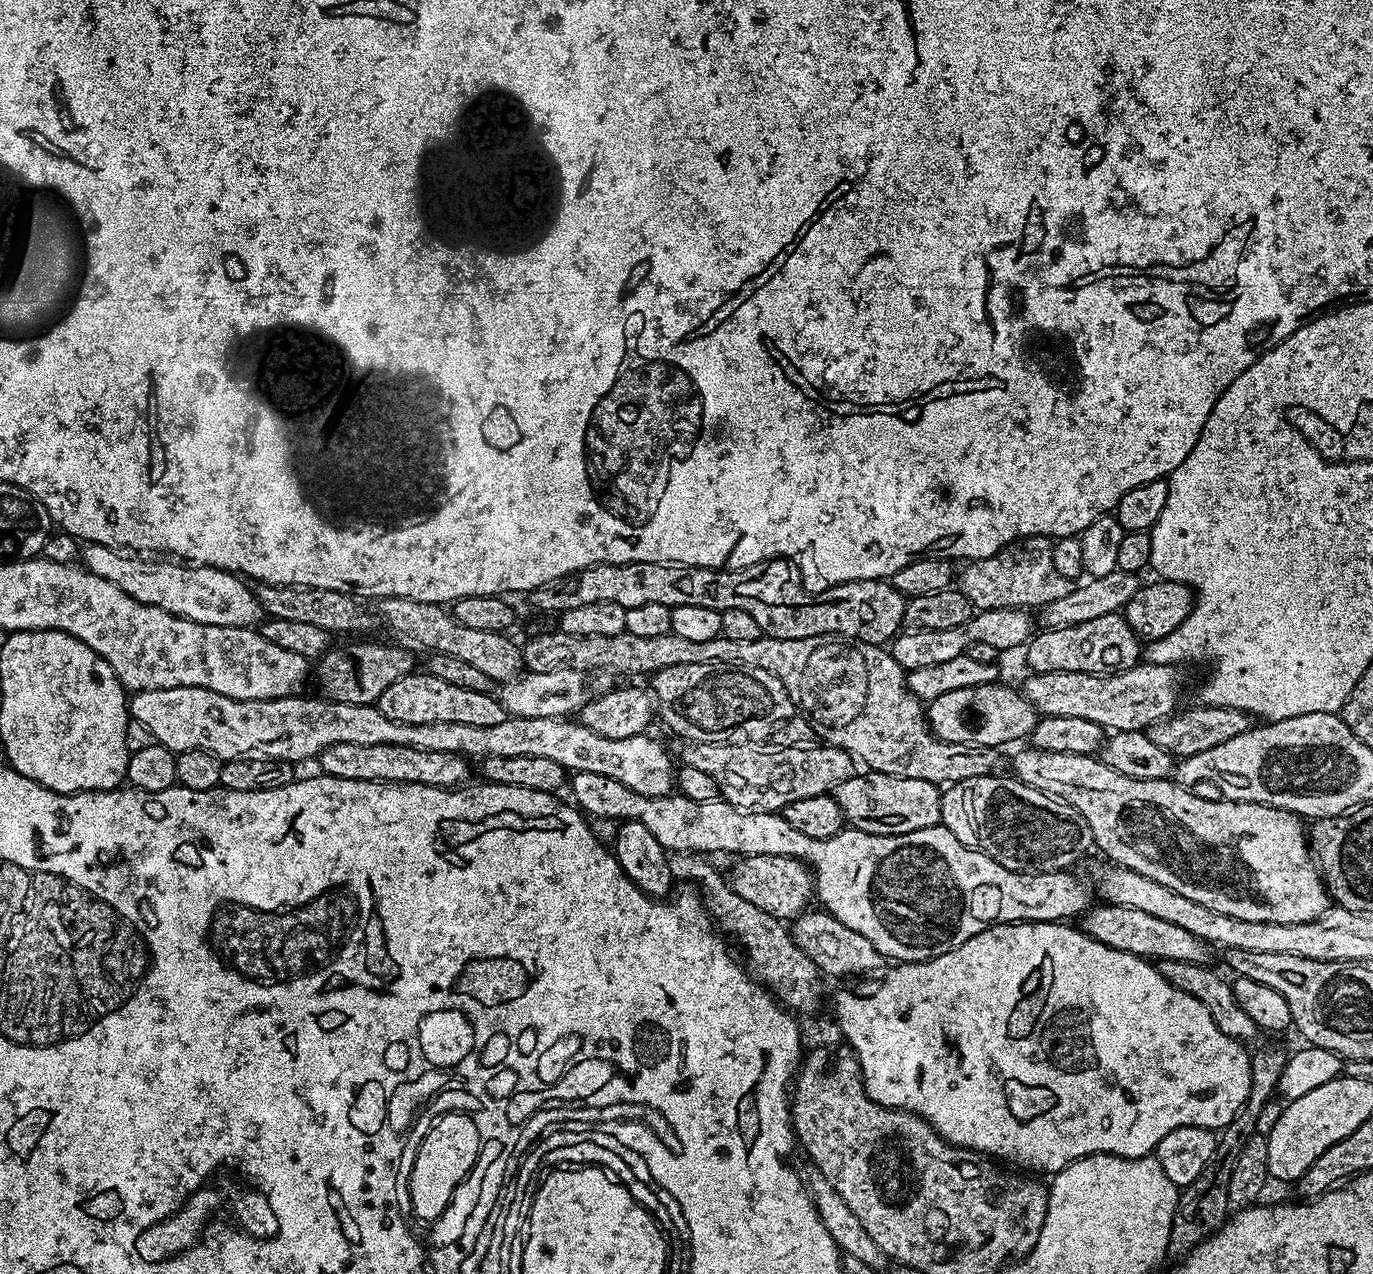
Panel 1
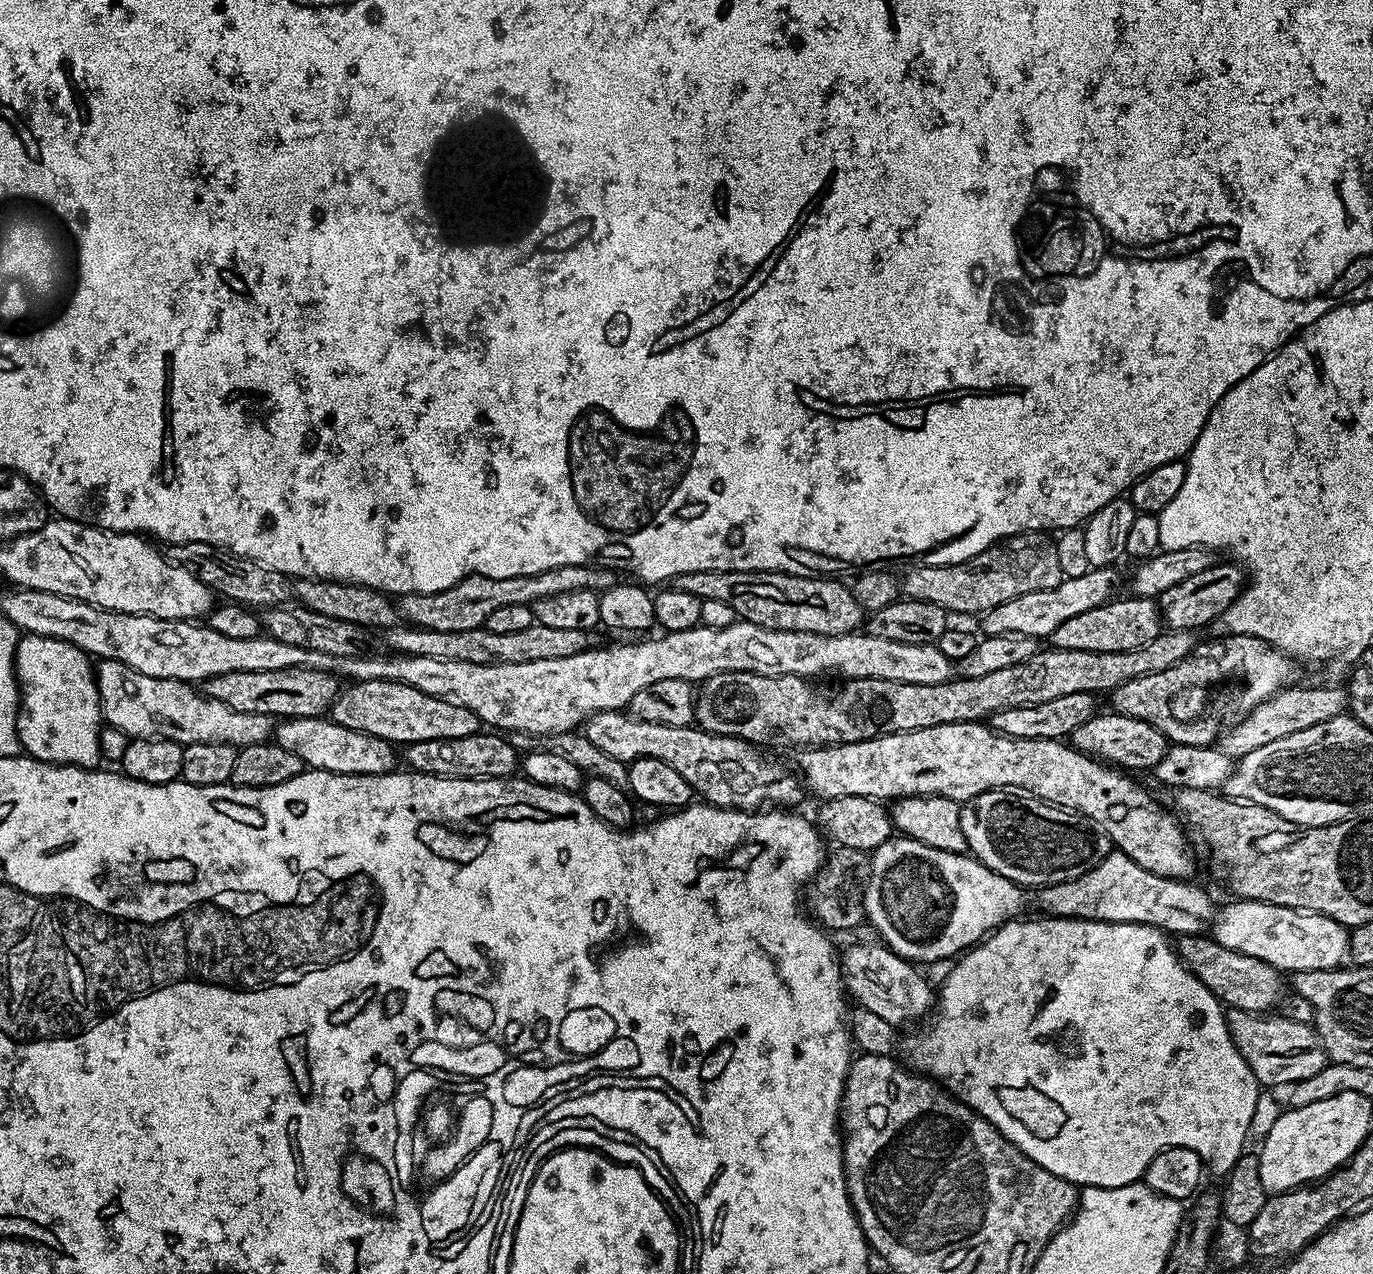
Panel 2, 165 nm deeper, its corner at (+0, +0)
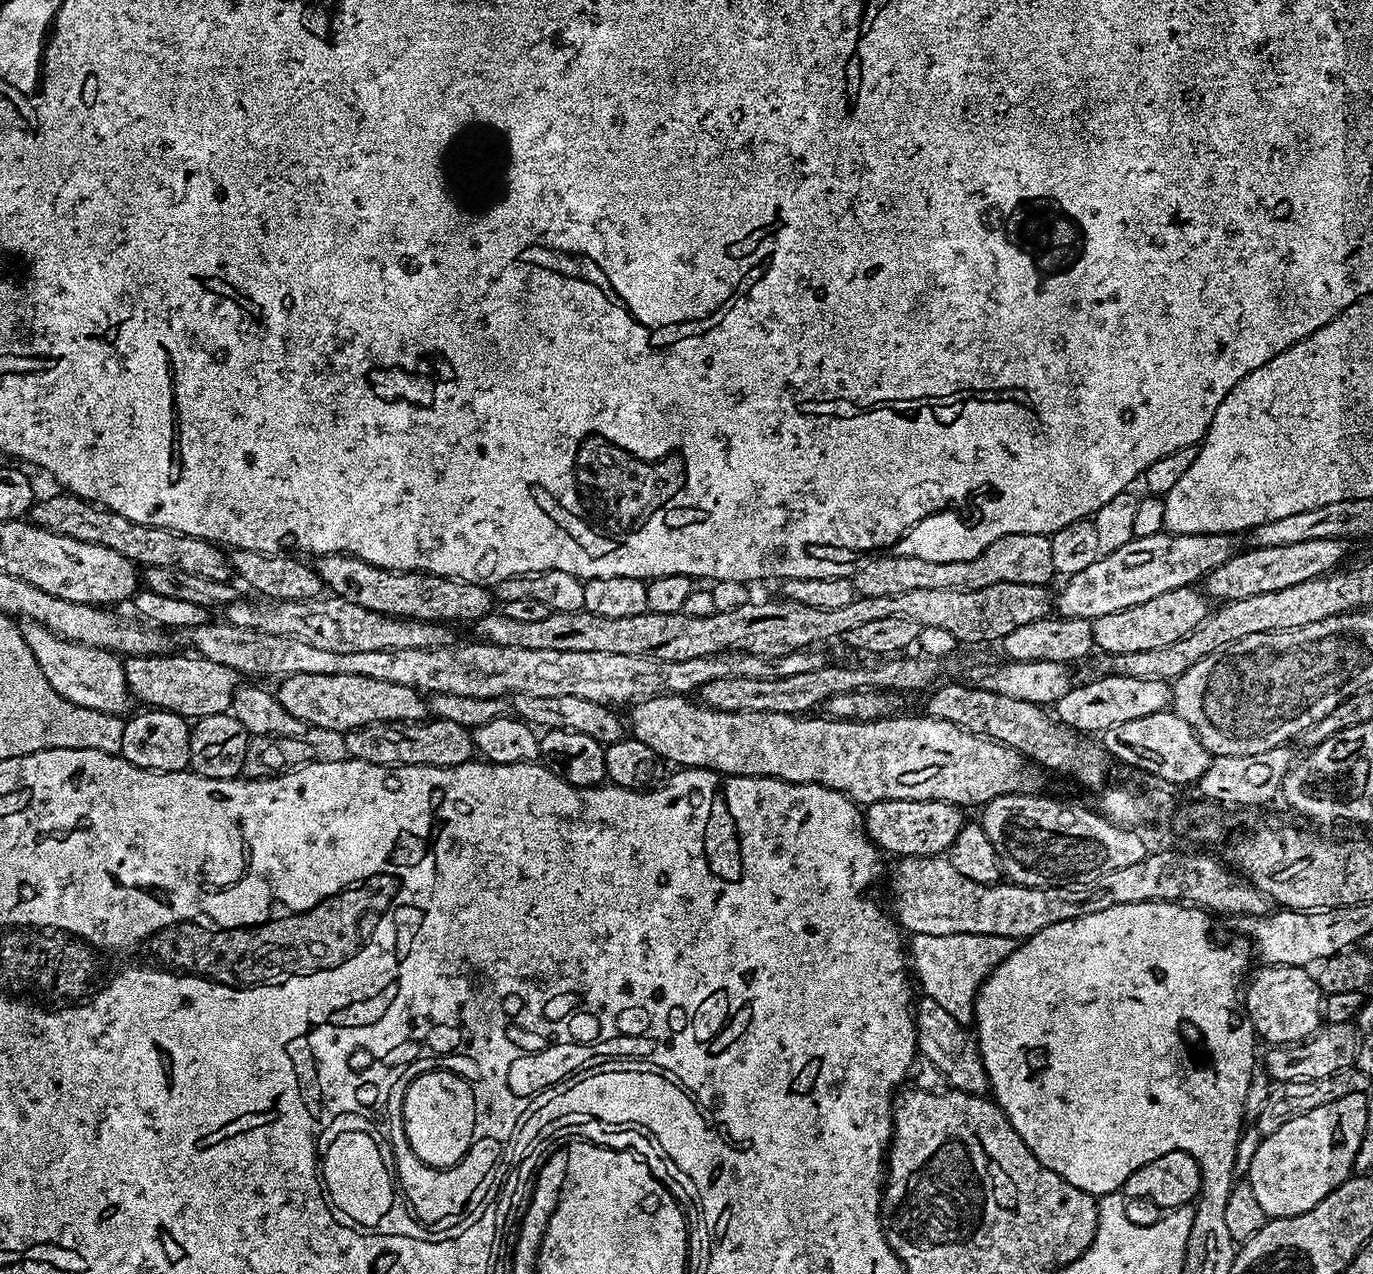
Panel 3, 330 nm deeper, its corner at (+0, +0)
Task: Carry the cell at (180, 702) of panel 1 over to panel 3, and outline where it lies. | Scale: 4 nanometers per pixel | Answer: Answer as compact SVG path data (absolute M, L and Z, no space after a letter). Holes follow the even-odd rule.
M24 620L20 624L26 646L34 654L38 666L42 666L46 682L70 702L86 706L90 710L102 710L117 714L127 713L130 693L121 657L114 652L107 652L94 646L82 646L70 642L33 620Z

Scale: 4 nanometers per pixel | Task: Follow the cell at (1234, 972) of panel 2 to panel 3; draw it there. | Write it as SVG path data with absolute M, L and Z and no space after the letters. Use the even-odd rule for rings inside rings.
M1285 964L1253 967L1242 988L1242 1008L1248 1011L1246 1019L1253 1032L1268 1046L1300 1044L1316 1035L1322 1024L1322 993L1307 967Z

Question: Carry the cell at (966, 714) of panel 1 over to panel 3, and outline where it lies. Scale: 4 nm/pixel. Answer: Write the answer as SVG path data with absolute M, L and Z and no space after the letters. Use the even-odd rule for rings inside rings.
M1103 674L1097 680L1077 683L1070 694L1062 694L1054 705L1054 715L1061 724L1070 726L1076 732L1103 734L1110 726L1130 722L1134 718L1146 718L1146 714L1158 714L1170 704L1170 684L1167 680L1154 678L1130 678ZM1096 732L1096 733L1092 733Z

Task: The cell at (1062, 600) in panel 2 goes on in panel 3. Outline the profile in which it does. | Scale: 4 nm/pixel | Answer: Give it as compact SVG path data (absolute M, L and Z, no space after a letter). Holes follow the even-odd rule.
M1167 530L1150 534L1150 538L1134 538L1126 542L1122 550L1103 553L1099 560L1090 562L1086 570L1067 577L1063 581L1064 589L1055 593L1055 611L1066 618L1094 621L1102 618L1102 614L1114 614L1114 610L1150 602L1150 598L1158 598L1158 594L1166 594L1166 590L1191 588L1236 555L1236 540L1235 535L1227 532L1178 534Z

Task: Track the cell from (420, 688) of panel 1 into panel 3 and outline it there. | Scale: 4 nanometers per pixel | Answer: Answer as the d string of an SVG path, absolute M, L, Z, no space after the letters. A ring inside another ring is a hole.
M294 674L279 681L280 689L275 689L278 702L289 714L294 714L305 726L325 728L328 732L343 734L367 724L414 724L429 715L428 701L415 688L398 686L398 682L378 682L378 678L362 678L362 674Z

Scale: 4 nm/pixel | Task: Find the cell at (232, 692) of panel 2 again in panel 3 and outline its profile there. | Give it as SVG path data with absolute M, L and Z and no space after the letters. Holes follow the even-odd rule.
M129 656L123 661L128 691L141 700L141 705L152 710L173 712L193 721L206 718L210 714L222 714L232 707L236 689L241 687L239 672L230 670L230 666L221 666L210 662L205 656Z

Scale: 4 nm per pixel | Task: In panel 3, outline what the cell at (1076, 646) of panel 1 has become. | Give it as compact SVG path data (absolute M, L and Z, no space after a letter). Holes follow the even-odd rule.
M1195 587L1166 590L1166 594L1150 598L1150 602L1138 602L1138 606L1114 610L1114 614L1102 614L1102 618L1092 621L1092 642L1108 656L1125 656L1137 650L1158 650L1162 646L1170 646L1170 642L1186 638L1209 611L1208 597Z

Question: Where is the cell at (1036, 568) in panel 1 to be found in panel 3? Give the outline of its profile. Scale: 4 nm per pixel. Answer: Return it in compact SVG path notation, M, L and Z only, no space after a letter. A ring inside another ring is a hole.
M1006 534L978 558L970 558L962 562L926 562L926 558L910 558L909 556L893 556L891 554L876 554L863 561L854 573L857 596L882 598L894 594L906 594L906 590L982 590L982 586L990 586L998 582L1026 582L1027 584L1051 585L1052 576L1057 575L1054 566L1054 553L1050 550L1050 539L1045 534Z

